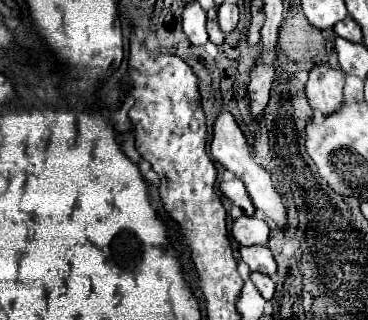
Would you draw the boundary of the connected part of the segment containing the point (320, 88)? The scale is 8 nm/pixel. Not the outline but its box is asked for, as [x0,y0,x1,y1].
[305,65,345,115]

